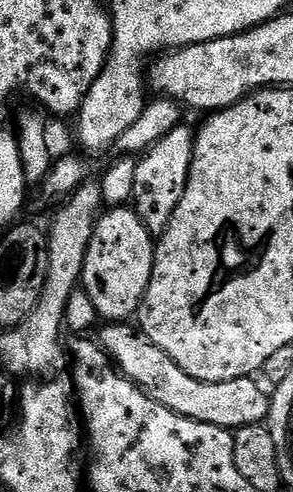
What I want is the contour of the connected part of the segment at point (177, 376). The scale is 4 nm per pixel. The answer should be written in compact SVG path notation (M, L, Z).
M109 322L104 327L99 338L102 352L112 361L121 375L127 377L135 387L141 388L152 400L159 402L159 406L167 406L167 410L183 418L191 418L195 422L207 422L211 426L230 430L262 423L268 417L270 393L262 388L253 376L235 378L231 382L199 382L199 378L191 378L183 370L179 370L179 366L175 366L175 362L167 358L167 354L163 354L163 350L152 344L132 323Z

